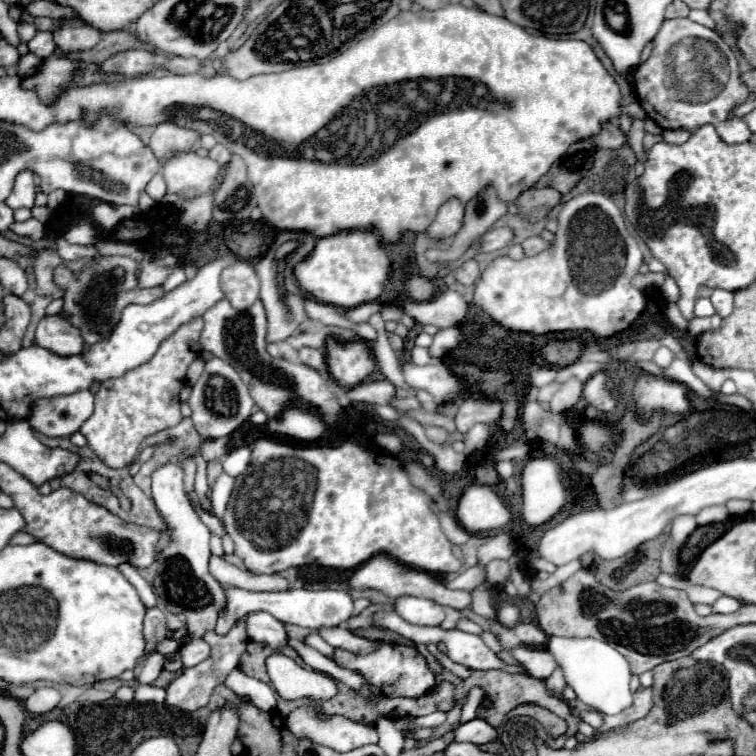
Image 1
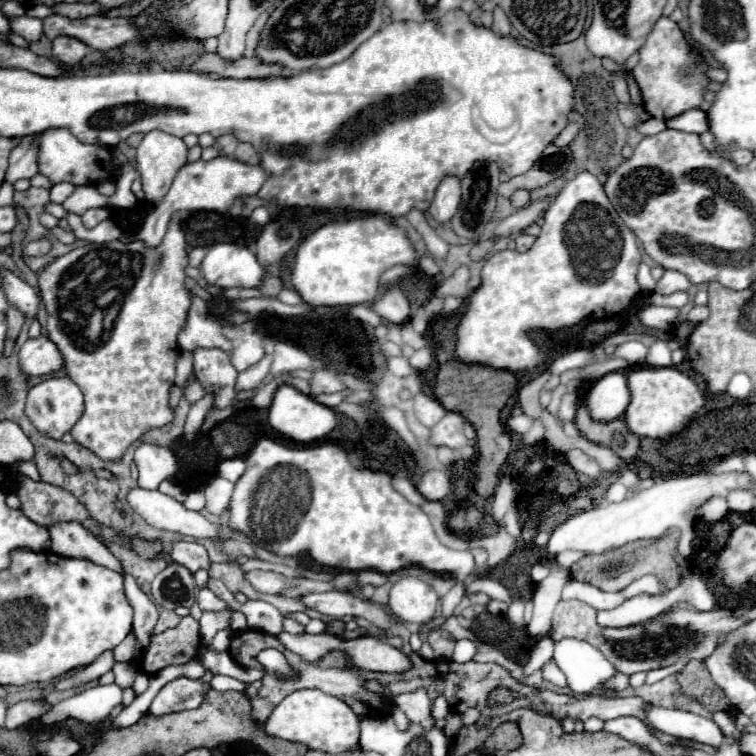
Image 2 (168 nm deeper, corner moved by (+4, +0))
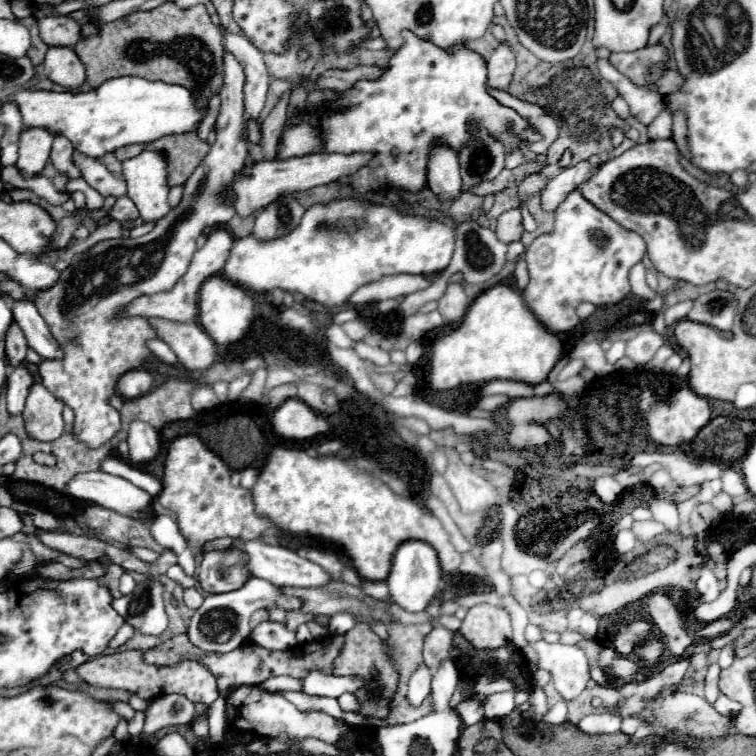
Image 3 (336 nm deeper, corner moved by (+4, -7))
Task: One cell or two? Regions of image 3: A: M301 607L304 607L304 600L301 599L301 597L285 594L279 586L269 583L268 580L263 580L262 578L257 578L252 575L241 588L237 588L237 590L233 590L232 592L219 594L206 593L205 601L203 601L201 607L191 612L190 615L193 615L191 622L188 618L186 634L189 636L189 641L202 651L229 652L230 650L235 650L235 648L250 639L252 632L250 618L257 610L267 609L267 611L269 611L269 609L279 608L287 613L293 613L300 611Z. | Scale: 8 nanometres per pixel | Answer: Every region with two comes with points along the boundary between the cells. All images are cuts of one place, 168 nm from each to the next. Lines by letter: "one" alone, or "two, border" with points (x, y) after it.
A: one

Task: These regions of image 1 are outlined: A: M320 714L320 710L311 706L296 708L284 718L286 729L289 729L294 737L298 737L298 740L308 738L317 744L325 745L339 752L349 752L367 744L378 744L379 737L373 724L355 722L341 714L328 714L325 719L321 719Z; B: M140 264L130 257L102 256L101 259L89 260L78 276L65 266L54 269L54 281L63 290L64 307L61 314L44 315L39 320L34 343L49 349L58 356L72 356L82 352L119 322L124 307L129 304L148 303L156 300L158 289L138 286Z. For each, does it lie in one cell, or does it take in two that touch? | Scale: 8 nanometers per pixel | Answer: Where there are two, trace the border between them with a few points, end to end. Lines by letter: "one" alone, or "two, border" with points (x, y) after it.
A: one
B: two, border (60, 314), (80, 330), (84, 347)

